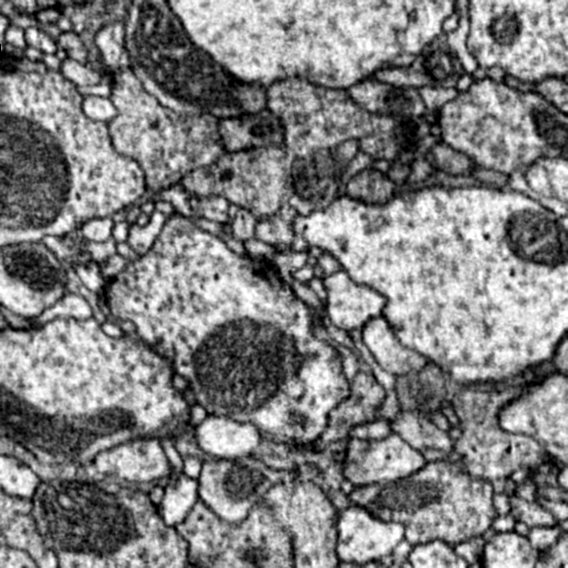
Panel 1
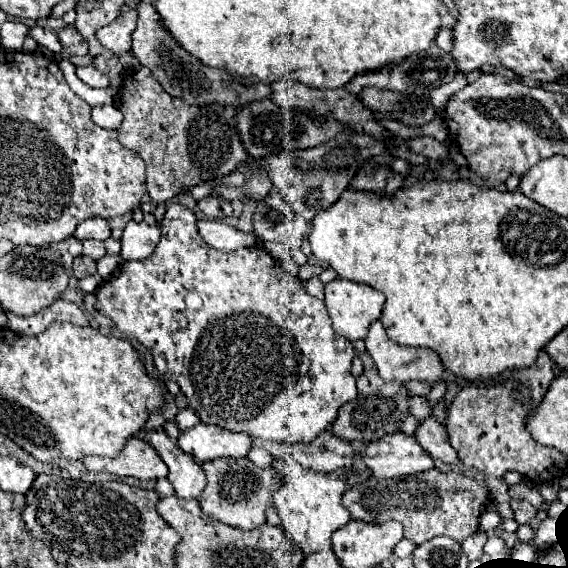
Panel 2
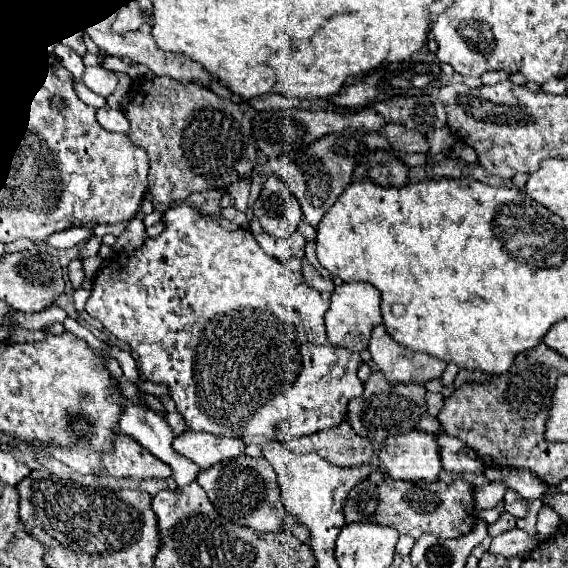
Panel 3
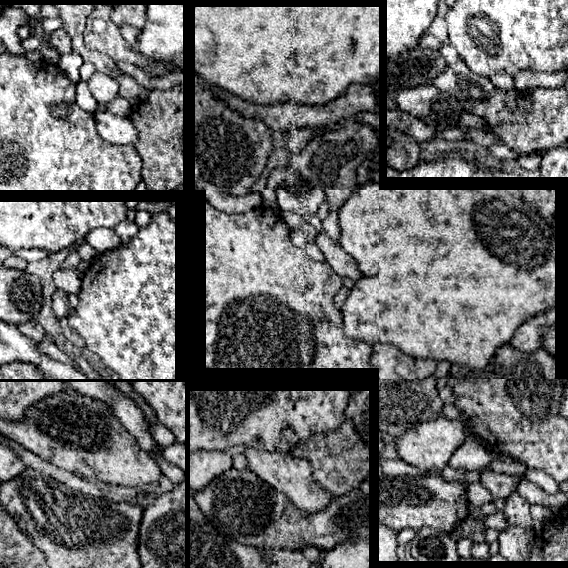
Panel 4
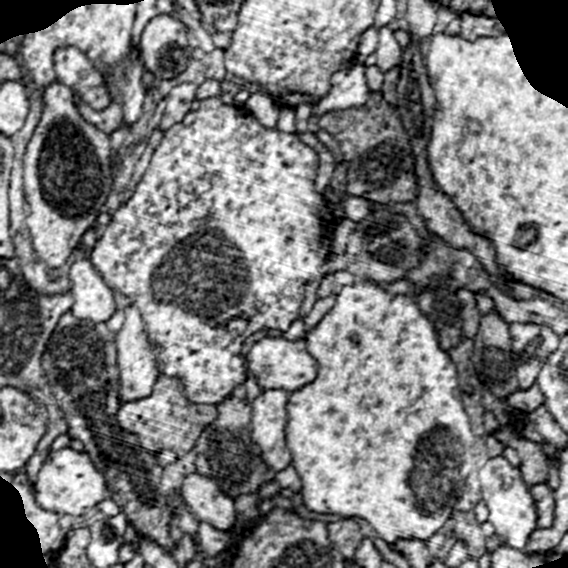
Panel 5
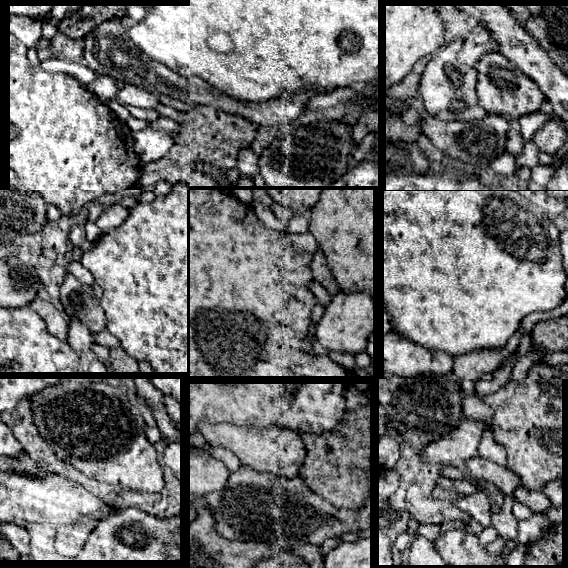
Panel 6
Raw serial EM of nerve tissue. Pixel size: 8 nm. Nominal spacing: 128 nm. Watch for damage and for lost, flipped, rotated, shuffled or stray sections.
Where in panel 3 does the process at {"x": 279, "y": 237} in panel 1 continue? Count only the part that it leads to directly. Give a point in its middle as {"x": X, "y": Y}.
{"x": 278, "y": 209}

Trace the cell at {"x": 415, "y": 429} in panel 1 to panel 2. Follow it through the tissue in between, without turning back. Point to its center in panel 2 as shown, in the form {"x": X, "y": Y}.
{"x": 432, "y": 435}

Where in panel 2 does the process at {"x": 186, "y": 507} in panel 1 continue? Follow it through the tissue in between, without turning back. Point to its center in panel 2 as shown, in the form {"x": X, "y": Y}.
{"x": 190, "y": 481}

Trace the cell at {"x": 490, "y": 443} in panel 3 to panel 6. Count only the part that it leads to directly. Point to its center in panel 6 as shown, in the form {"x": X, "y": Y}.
{"x": 534, "y": 418}

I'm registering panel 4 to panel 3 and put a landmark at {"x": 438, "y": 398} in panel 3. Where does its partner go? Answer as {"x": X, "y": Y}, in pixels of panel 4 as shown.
{"x": 438, "y": 391}

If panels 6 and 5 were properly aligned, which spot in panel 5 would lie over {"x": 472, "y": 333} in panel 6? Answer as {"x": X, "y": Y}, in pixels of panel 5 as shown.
{"x": 323, "y": 470}

